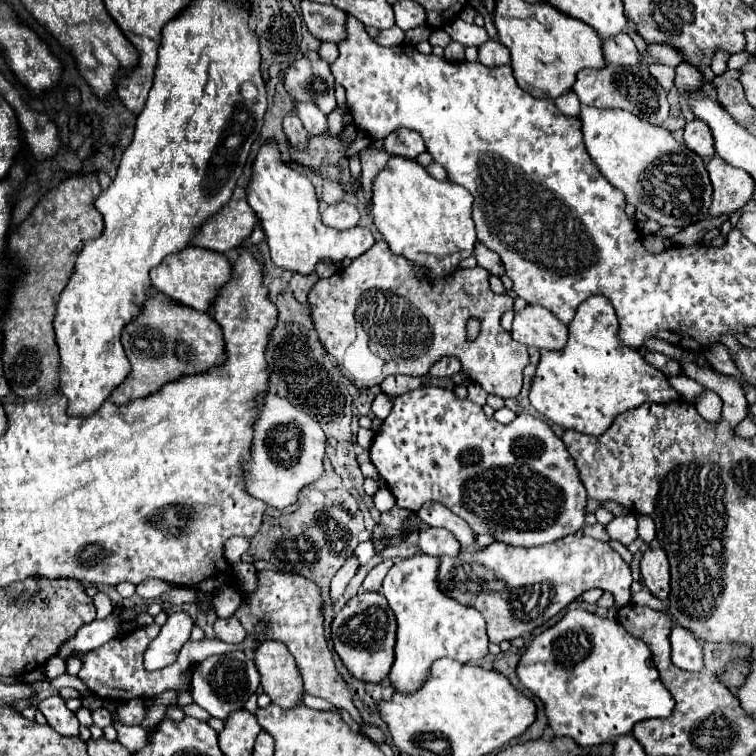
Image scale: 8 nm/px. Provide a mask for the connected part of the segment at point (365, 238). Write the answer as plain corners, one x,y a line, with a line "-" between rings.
271,140
261,146
253,162
253,178
247,190
247,200
267,236
271,260
283,270
309,276
315,272
315,266
319,262
335,264
345,258
355,260
375,244
369,228
355,226
353,230
339,232
325,226
319,216
319,204
311,180
303,172
285,164

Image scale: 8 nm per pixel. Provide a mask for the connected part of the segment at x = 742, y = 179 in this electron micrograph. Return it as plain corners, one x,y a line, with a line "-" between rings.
717,154
709,160
707,172
713,184
713,204
709,208
711,216
733,214
743,208
753,196
753,180
741,168
733,168

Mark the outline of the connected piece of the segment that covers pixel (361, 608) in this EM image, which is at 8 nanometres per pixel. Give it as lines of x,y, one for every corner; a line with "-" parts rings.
361,592
353,596
333,618
331,622
331,640
335,652
339,654
345,668
363,682
379,684
387,678
393,664
393,646
395,646
395,616
385,602
385,596
379,592

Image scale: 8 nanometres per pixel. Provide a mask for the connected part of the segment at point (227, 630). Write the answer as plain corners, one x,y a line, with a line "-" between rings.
231,616
231,618
217,618
213,628
215,628
217,638
227,642
227,644
241,644
245,640
245,636
247,636
245,628
241,626
241,622
235,616

